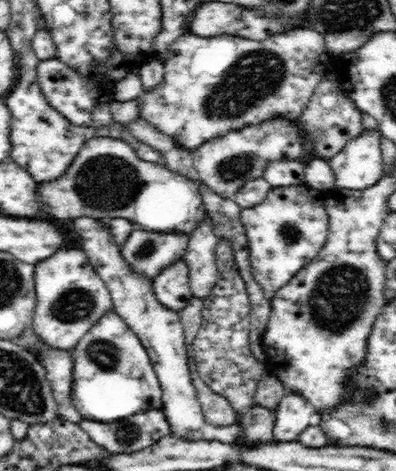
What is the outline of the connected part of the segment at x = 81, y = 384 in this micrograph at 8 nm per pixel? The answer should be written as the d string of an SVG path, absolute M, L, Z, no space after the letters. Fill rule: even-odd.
M113 310L104 314L71 349L73 384L70 400L85 420L109 423L125 416L162 408L162 388L152 360L136 332Z

